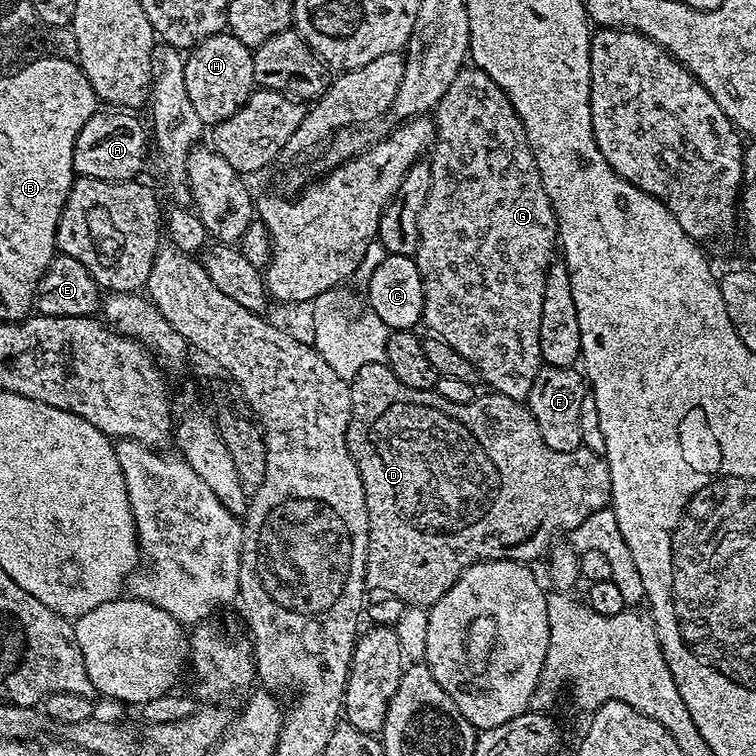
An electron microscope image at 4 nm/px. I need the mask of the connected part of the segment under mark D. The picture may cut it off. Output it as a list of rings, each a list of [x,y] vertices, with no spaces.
[[[387,363],[364,366],[350,381],[350,387],[352,409],[348,423],[348,449],[356,459],[368,511],[368,570],[364,573],[364,583],[371,591],[373,588],[376,594],[398,598],[405,606],[429,609],[440,601],[442,594],[446,594],[446,590],[450,590],[450,586],[454,586],[454,582],[458,582],[458,578],[470,566],[491,560],[513,560],[531,565],[532,560],[538,559],[540,555],[543,557],[553,547],[552,539],[559,532],[571,534],[578,526],[582,526],[582,522],[586,522],[586,518],[590,518],[590,514],[612,503],[610,470],[603,455],[583,446],[575,448],[573,452],[550,450],[550,446],[542,442],[542,430],[538,430],[538,422],[534,422],[534,414],[527,403],[499,394],[480,394],[465,404],[446,402],[446,398],[439,396],[435,390],[414,390],[414,386],[398,382]]]

